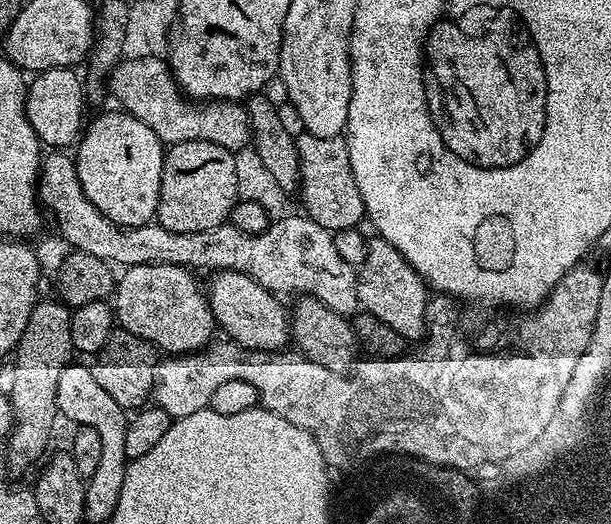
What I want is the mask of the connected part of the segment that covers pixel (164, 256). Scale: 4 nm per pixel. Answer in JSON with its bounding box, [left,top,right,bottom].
[37,151,358,315]

